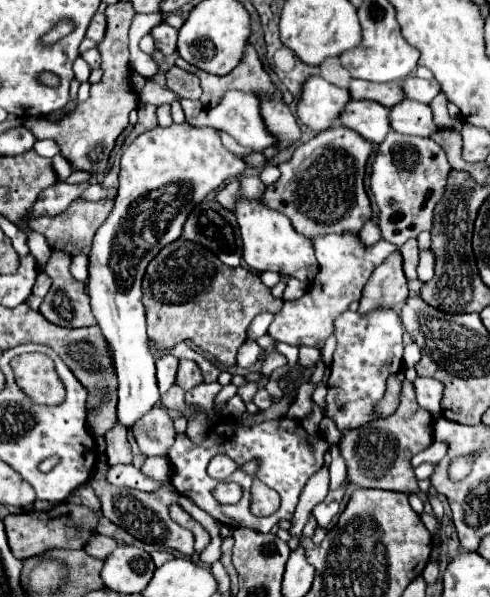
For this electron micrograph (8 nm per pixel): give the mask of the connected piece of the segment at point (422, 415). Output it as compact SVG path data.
M410 381L402 383L402 395L400 395L400 407L396 413L392 413L386 419L378 419L368 423L362 429L346 431L340 439L340 451L346 459L348 467L348 479L356 487L368 487L368 489L390 489L400 493L416 493L420 495L418 481L414 477L412 469L412 457L424 449L430 447L434 441L432 431L432 419L426 409L422 409L416 401L416 393Z

